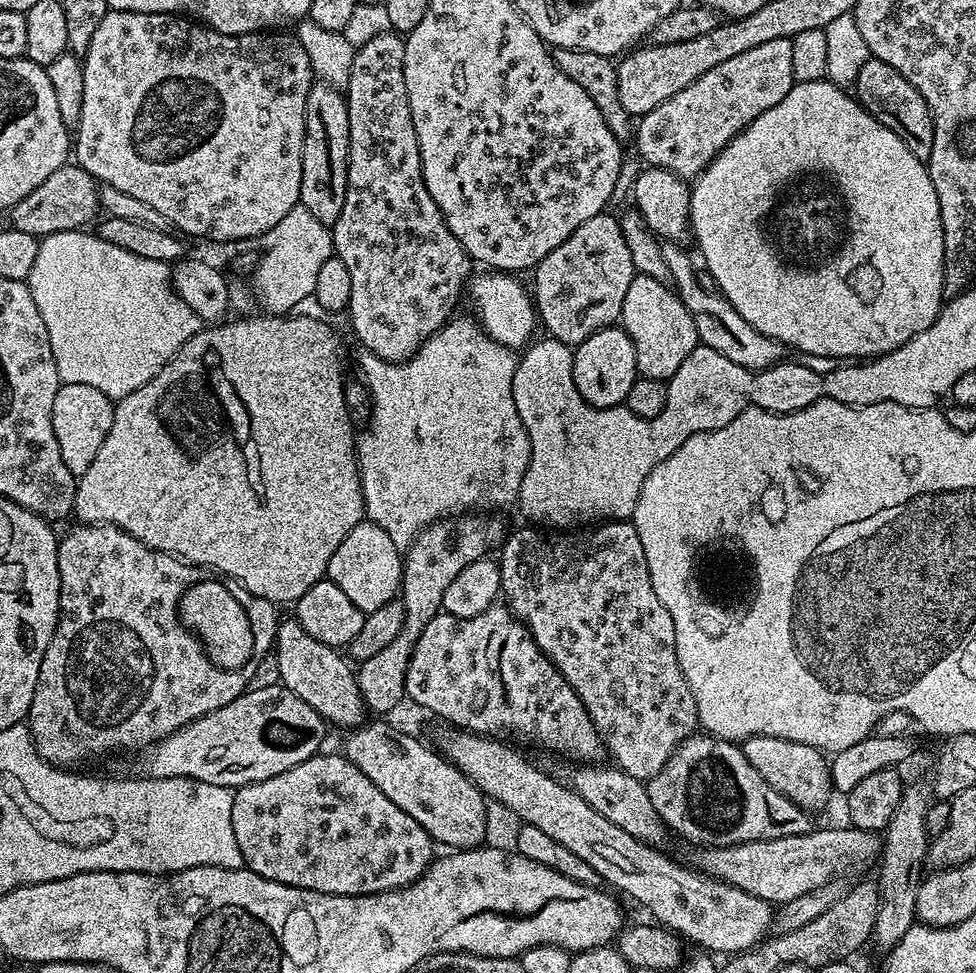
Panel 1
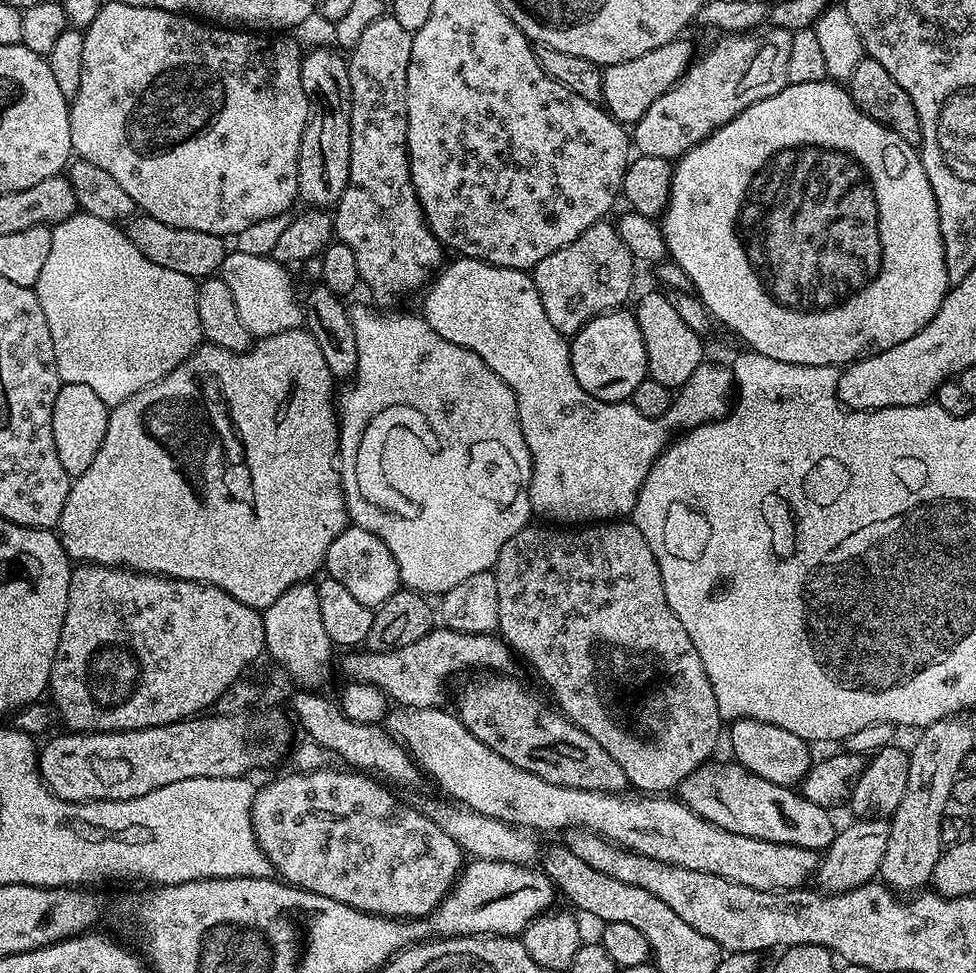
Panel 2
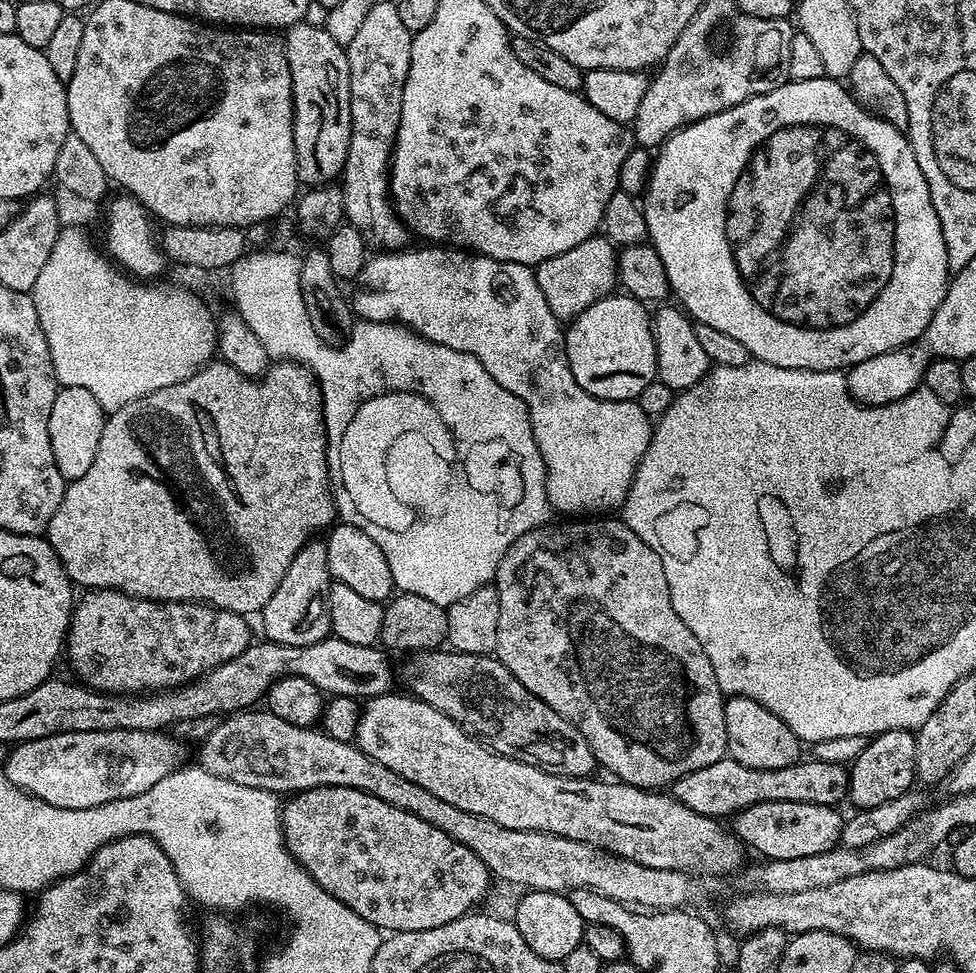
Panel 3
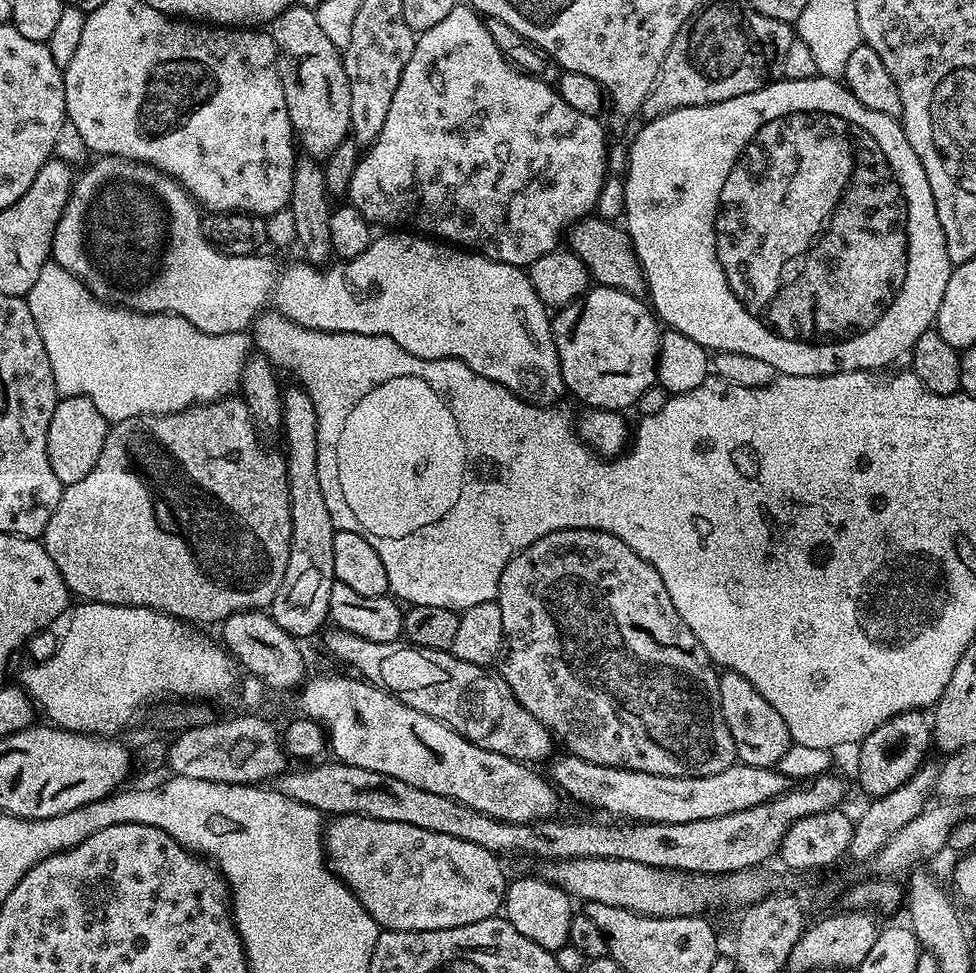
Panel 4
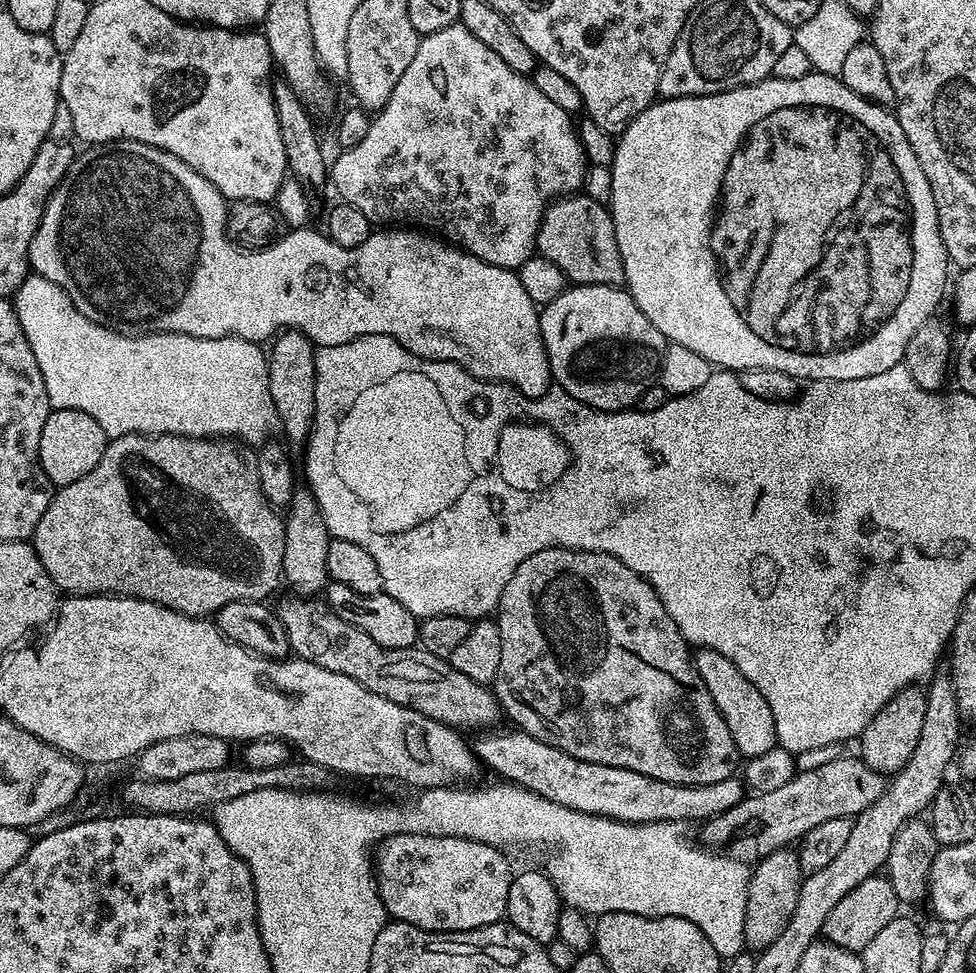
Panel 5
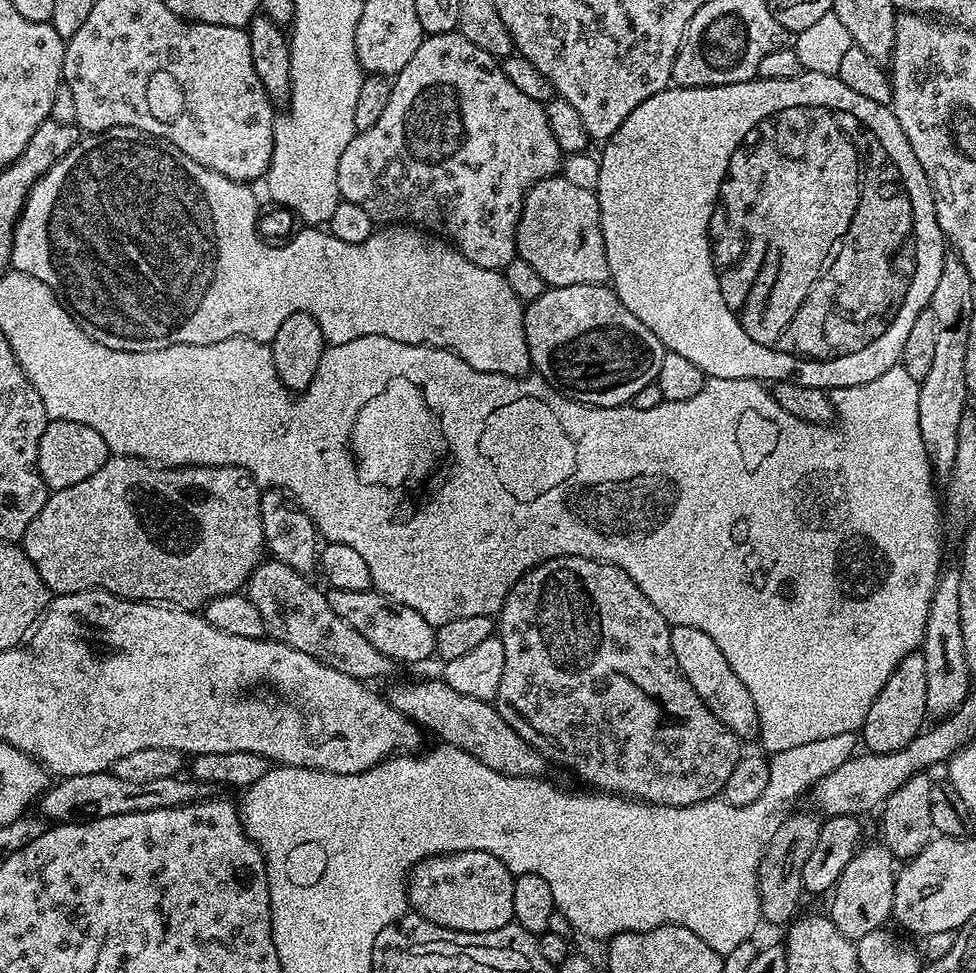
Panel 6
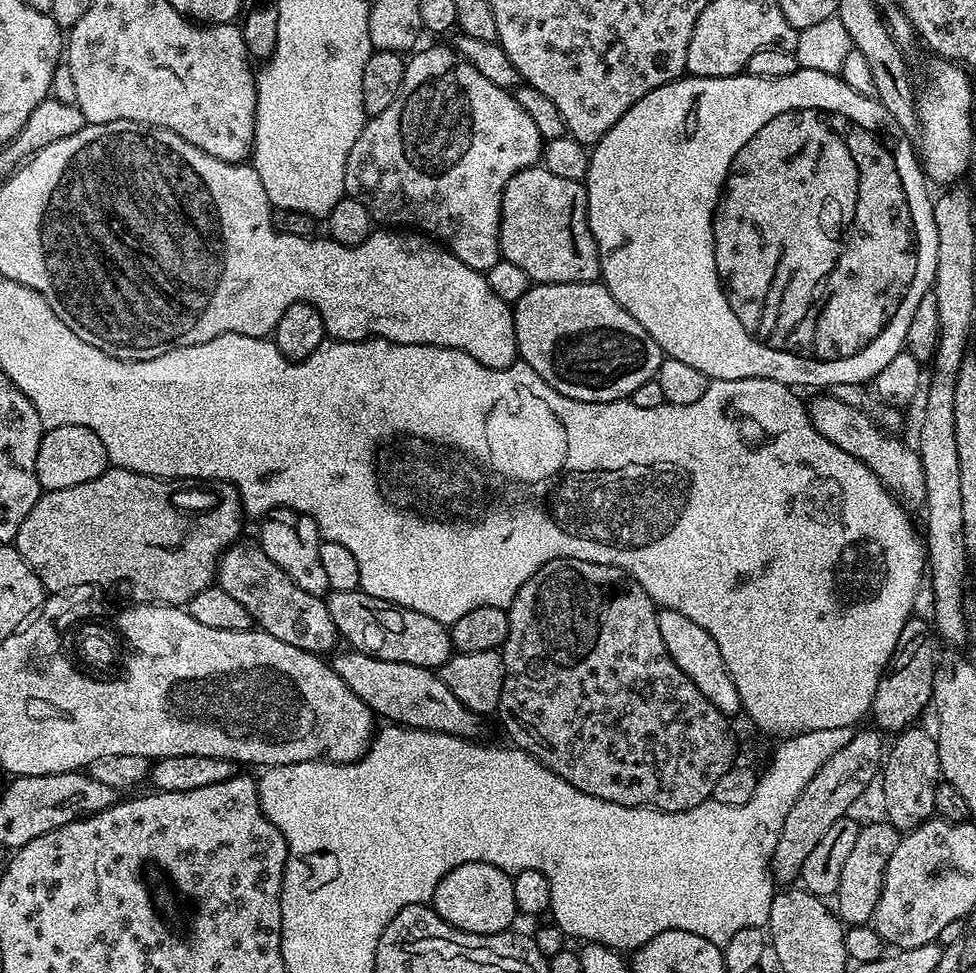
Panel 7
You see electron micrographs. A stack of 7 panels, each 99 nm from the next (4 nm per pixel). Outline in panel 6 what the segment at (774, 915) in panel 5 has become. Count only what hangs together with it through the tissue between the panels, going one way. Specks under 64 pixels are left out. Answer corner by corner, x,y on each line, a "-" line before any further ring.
796,812
785,816
778,826
774,838
766,846
758,866
758,894
760,895
760,915
772,924
787,925
797,915
796,907
800,904
800,896
805,895
802,882
802,866
806,866
806,858
810,858
810,850
818,842
820,825
819,815
808,812

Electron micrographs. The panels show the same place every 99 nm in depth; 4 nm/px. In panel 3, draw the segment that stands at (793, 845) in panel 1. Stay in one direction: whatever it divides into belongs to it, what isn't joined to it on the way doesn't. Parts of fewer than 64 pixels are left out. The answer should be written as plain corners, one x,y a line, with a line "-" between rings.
411,694
396,695
374,696
363,705
355,743
394,774
410,778
458,810
490,818
510,830
549,832
607,848
650,870
678,870
713,878
739,873
745,867
745,845
725,825
724,829
719,819
690,810
670,794
538,770
484,748
434,706

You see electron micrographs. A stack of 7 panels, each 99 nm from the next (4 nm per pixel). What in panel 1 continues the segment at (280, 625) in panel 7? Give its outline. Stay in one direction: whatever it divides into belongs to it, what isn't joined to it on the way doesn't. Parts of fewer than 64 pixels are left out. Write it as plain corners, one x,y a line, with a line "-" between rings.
588,762
573,770
570,784
576,789
576,793
590,802
590,806
594,806
594,810
598,810
602,818
610,818
614,826
622,826
626,834
638,838
644,844
663,845
666,825
658,810
654,810
654,802
650,802
647,783
626,774
618,766
595,768
596,766
595,763

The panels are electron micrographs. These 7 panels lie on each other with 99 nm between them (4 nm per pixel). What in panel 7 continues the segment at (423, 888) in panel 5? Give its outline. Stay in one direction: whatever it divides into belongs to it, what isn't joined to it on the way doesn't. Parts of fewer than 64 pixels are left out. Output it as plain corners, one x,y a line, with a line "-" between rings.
466,862
447,872
438,882
430,904
450,926
479,936
509,931
518,920
512,876
486,862

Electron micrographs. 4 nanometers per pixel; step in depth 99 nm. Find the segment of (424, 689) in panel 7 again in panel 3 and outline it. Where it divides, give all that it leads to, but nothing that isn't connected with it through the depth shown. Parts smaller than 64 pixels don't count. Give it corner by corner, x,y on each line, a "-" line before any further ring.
725,758
714,766
702,766
694,774
686,774
671,785
675,799
703,816
713,818
735,817
736,813
758,802
806,802
818,806
840,806
849,799
849,769
842,764
822,762
815,758
801,758
795,764
781,768
751,768
742,762

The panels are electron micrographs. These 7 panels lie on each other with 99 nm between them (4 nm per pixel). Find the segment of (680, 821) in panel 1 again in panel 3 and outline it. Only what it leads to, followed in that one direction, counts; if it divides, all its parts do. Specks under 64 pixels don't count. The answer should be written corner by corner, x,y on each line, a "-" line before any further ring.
758,802
736,813
730,828
741,844
761,852
764,860
806,858
810,854
829,852
840,844
845,817
836,812
839,811
833,806
806,802

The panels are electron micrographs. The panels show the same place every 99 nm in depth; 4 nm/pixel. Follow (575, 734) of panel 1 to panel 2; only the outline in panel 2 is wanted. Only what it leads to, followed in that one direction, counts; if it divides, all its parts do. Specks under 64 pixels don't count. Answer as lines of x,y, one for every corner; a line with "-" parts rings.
443,626
433,627
416,642
389,652
374,653
367,650
348,650
338,660
338,668
345,672
349,681
357,684
378,686
389,701
396,700
401,709
435,708
441,703
440,687
455,672
463,668
471,670
508,670
514,661
514,653
496,634
462,634

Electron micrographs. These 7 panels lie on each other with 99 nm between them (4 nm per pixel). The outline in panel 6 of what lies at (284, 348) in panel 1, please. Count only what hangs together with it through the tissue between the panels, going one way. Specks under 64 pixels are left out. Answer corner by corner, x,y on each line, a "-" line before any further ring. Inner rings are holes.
109,455
108,461
102,466
102,470
97,470
95,474
90,474
90,478
78,482
75,486
66,486
65,488
55,489
49,495
47,502
42,506
42,510
38,514
38,518
34,518
34,522
30,522
30,526
26,526
26,534
22,541
22,547
25,554
30,558
30,562
34,562
34,566
38,570
38,574
42,578
42,582
47,586
49,593
63,594
65,592
91,592
99,590
101,592
109,592
111,596
119,596
121,600
135,600
137,602
159,602
165,606
175,606
181,610
200,610
205,604
209,604
214,598
225,596
231,592
240,592
247,585
252,571
260,564
262,557
265,555
264,535
262,534
262,518
260,517
260,494
261,487
256,483
256,479
249,474
244,468
235,468
227,464
226,466
218,466
217,468
166,468
159,464
151,463
147,460
140,460
137,456
118,456
-
198,490
202,496
190,496
190,492

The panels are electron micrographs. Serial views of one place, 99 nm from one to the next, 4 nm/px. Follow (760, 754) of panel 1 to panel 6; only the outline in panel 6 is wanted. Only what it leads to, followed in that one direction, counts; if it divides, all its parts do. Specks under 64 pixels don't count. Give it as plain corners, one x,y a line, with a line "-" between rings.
675,626
670,634
670,646
674,650
674,658
678,658
678,670
682,670
686,682
694,686
694,694
706,702
706,710
710,710
710,714
714,714
714,718
718,718
718,722
722,722
722,726
729,728
741,741
747,742
751,736
753,739
760,731
758,710
754,707
756,699
738,679
738,674
730,670
730,662
726,662
710,634
694,626

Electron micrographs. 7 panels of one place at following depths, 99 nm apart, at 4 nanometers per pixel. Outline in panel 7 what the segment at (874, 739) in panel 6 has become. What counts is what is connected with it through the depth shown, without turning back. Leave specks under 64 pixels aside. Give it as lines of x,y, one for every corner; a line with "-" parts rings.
920,614
902,626
902,637
897,651
886,675
878,682
878,690
872,699
870,720
881,733
899,734
905,728
915,725
916,720
932,703
932,687
936,677
938,659
936,648
932,645
934,629
927,619

